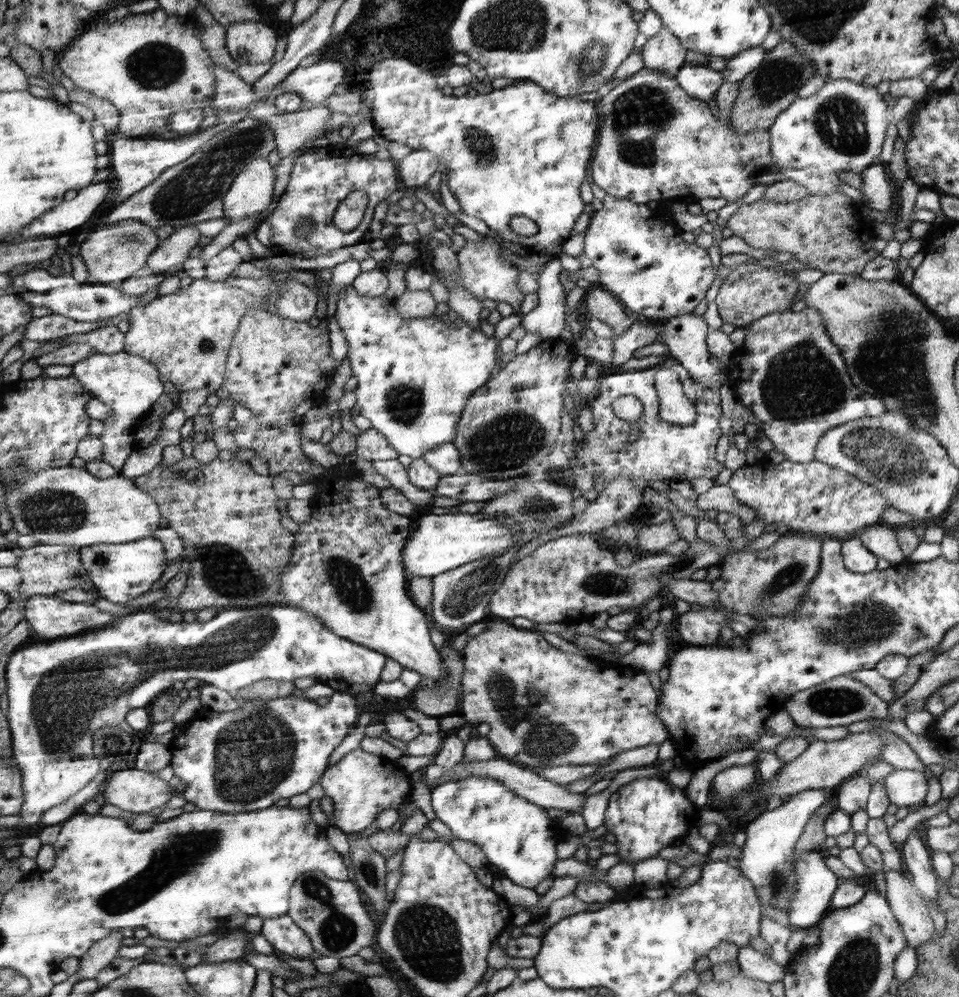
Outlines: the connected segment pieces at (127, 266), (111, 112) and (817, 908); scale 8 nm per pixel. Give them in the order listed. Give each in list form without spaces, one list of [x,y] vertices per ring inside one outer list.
[[[103,218],[97,219],[96,226],[92,229],[92,234],[88,234],[86,242],[80,244],[80,255],[87,266],[89,276],[94,278],[96,284],[118,287],[123,282],[133,276],[137,270],[144,269],[148,265],[149,258],[160,246],[156,230],[140,220],[128,218],[128,220],[118,220],[114,224],[104,224]]]
[[[74,87],[69,92],[71,102],[80,102],[94,112],[95,119],[99,120],[107,131],[116,130],[119,125],[121,114],[119,110],[107,100],[88,92],[83,88]]]
[[[807,850],[796,860],[797,866],[797,892],[789,905],[789,924],[792,929],[814,929],[830,910],[832,898],[838,888],[840,878],[825,865],[825,856],[821,850]]]

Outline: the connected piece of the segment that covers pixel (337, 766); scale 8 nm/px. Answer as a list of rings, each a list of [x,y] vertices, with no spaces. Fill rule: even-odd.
[[[360,746],[331,765],[319,785],[332,802],[330,823],[346,834],[358,833],[374,825],[378,814],[386,809],[399,811],[410,796],[410,780],[406,780],[406,774],[397,761],[368,753]]]

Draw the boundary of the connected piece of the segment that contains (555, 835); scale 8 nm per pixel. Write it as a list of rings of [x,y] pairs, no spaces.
[[[470,775],[462,780],[450,780],[439,784],[431,790],[430,804],[433,811],[431,815],[444,822],[452,831],[453,836],[472,842],[483,849],[488,870],[495,877],[509,878],[514,884],[519,884],[524,888],[533,889],[537,884],[552,876],[555,864],[559,860],[556,855],[556,846],[570,836],[550,819],[546,809],[528,802],[526,798],[508,790],[503,782],[492,777]]]

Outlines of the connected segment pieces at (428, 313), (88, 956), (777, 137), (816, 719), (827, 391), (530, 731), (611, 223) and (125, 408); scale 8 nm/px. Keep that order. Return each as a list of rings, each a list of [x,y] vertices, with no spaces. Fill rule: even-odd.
[[[429,290],[405,291],[395,302],[402,319],[433,317],[438,303]]]
[[[114,932],[102,939],[82,957],[79,958],[77,975],[80,979],[94,979],[100,970],[104,970],[116,956],[122,945],[122,932]]]
[[[839,78],[838,80],[826,81],[824,86],[818,90],[816,94],[809,96],[808,98],[796,98],[794,102],[776,118],[769,128],[769,138],[771,140],[771,152],[775,162],[770,164],[770,169],[776,173],[781,173],[786,180],[792,180],[792,182],[798,182],[802,184],[810,196],[830,196],[830,194],[841,193],[838,190],[838,186],[842,184],[840,176],[843,172],[853,172],[860,174],[866,170],[869,166],[881,163],[880,152],[882,152],[882,144],[884,144],[884,138],[886,138],[886,128],[888,124],[892,122],[898,122],[903,120],[912,110],[915,108],[916,101],[909,96],[898,97],[895,107],[888,108],[886,100],[876,92],[876,87],[870,88],[869,86],[862,86],[861,83],[852,82],[850,79]]]
[[[852,674],[842,675],[822,685],[797,693],[786,702],[784,710],[793,722],[802,728],[848,726],[872,718],[894,720],[890,717],[890,703],[878,698],[866,684],[853,678]]]
[[[816,309],[768,314],[745,329],[744,344],[726,366],[726,384],[738,393],[739,401],[752,411],[755,421],[763,423],[759,431],[770,438],[785,460],[802,464],[812,462],[816,459],[817,445],[829,430],[857,418],[874,418],[887,411],[881,398],[868,394],[853,382],[845,357],[829,337],[822,315]]]
[[[490,619],[490,625],[477,636],[470,636],[462,650],[465,662],[465,676],[462,678],[461,712],[468,723],[490,725],[490,732],[486,738],[496,749],[498,756],[526,767],[584,766],[604,763],[609,758],[616,756],[616,754],[632,750],[633,748],[642,748],[649,745],[660,746],[663,742],[669,740],[670,734],[666,731],[666,726],[658,719],[658,702],[661,701],[660,697],[654,692],[654,686],[648,682],[646,674],[626,676],[628,665],[624,665],[624,670],[622,670],[622,664],[619,662],[610,662],[608,664],[606,660],[594,660],[582,657],[582,655],[560,651],[544,638],[540,632],[524,630],[521,627],[514,626],[509,620]]]
[[[606,194],[602,208],[594,212],[590,225],[585,230],[584,256],[592,261],[592,266],[600,271],[602,286],[625,307],[626,311],[640,320],[661,322],[682,314],[692,313],[705,298],[714,282],[714,266],[706,249],[696,244],[688,244],[676,232],[664,232],[668,228],[668,218],[656,214],[648,206],[630,200],[618,199]]]
[[[122,351],[118,354],[92,353],[76,362],[71,374],[86,386],[91,396],[111,408],[111,417],[102,420],[105,424],[100,436],[103,442],[102,461],[121,471],[131,451],[140,449],[135,441],[140,415],[150,410],[150,406],[164,394],[160,371],[148,359]]]

